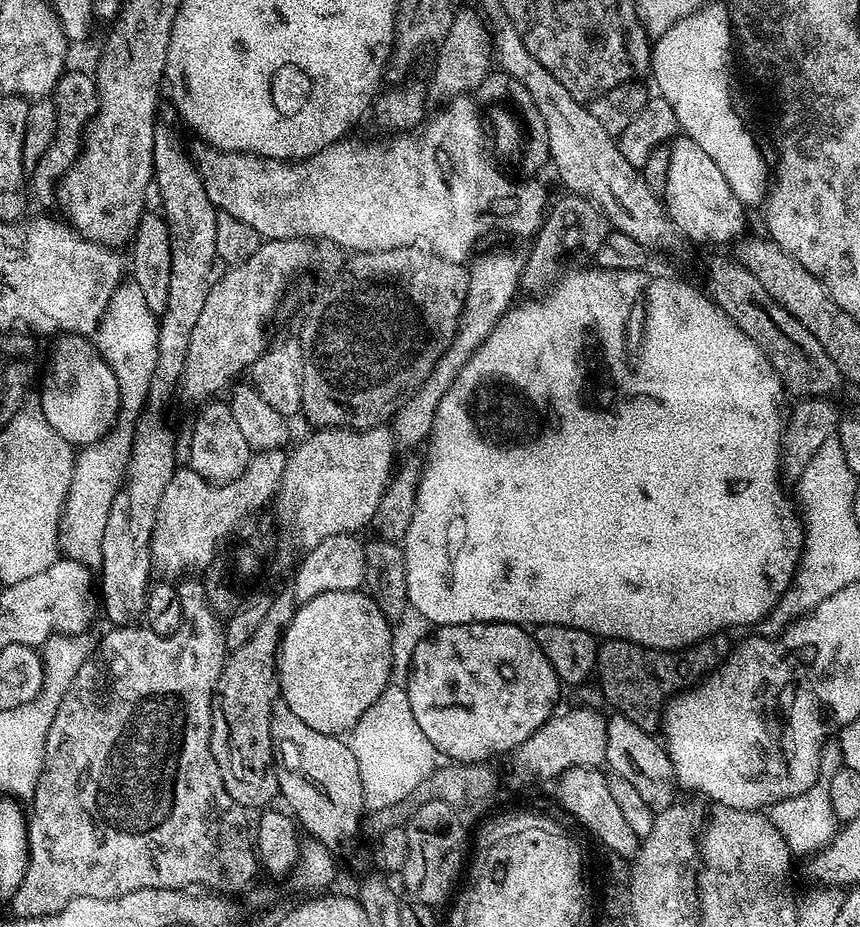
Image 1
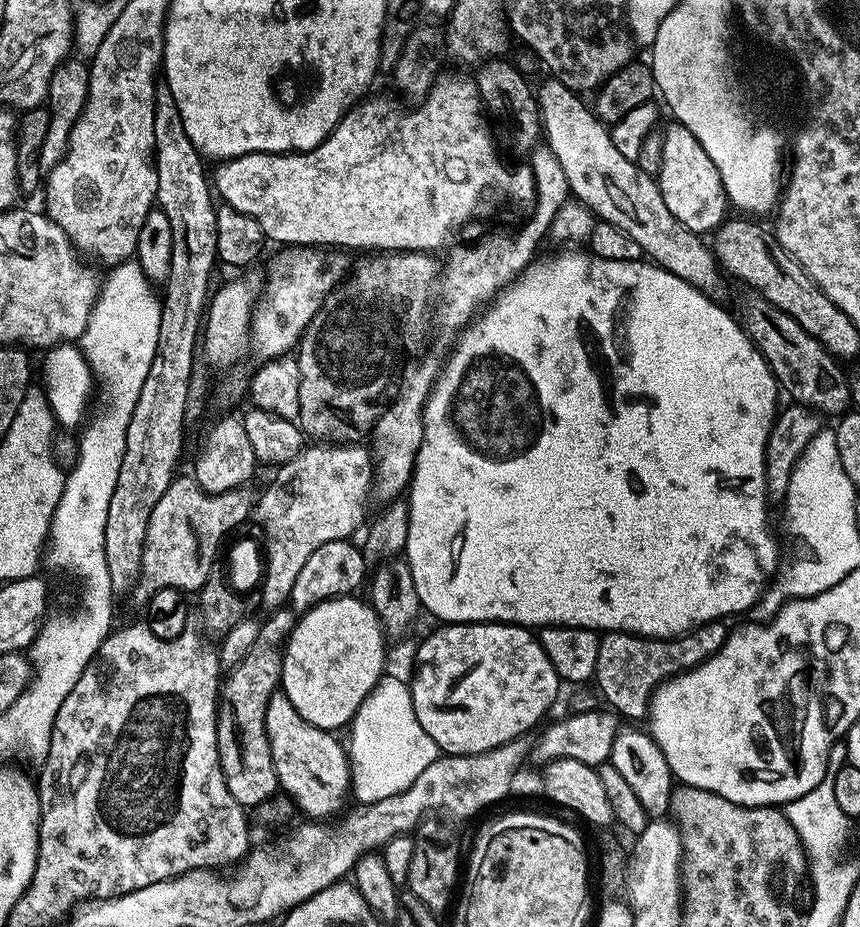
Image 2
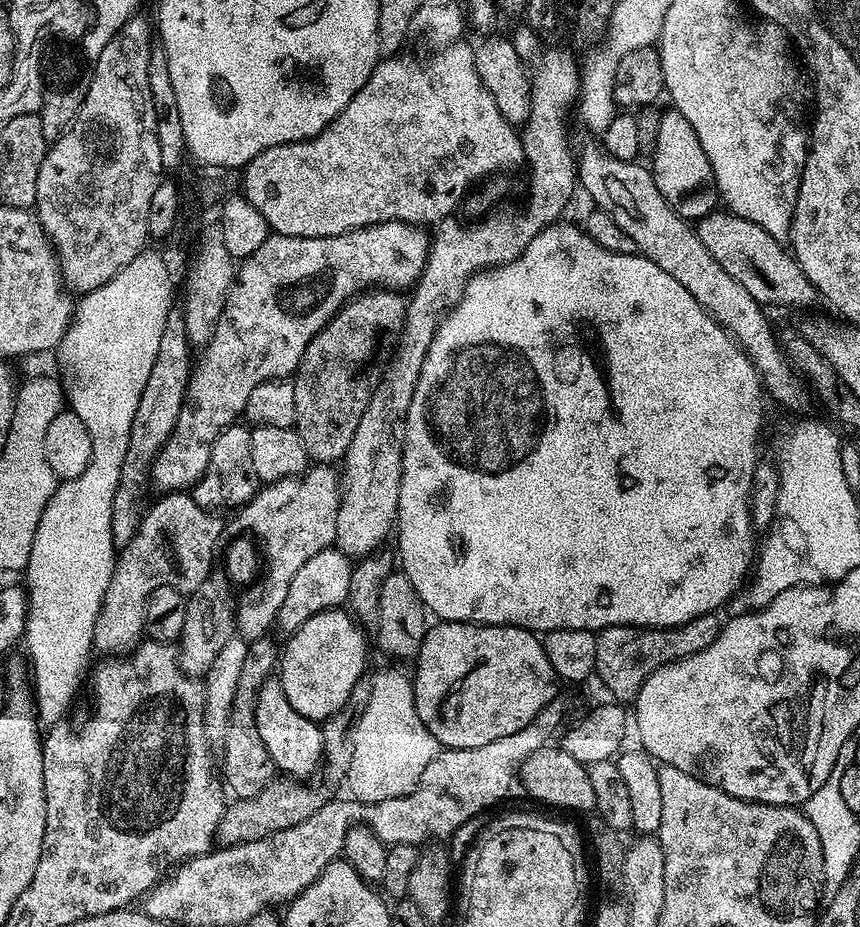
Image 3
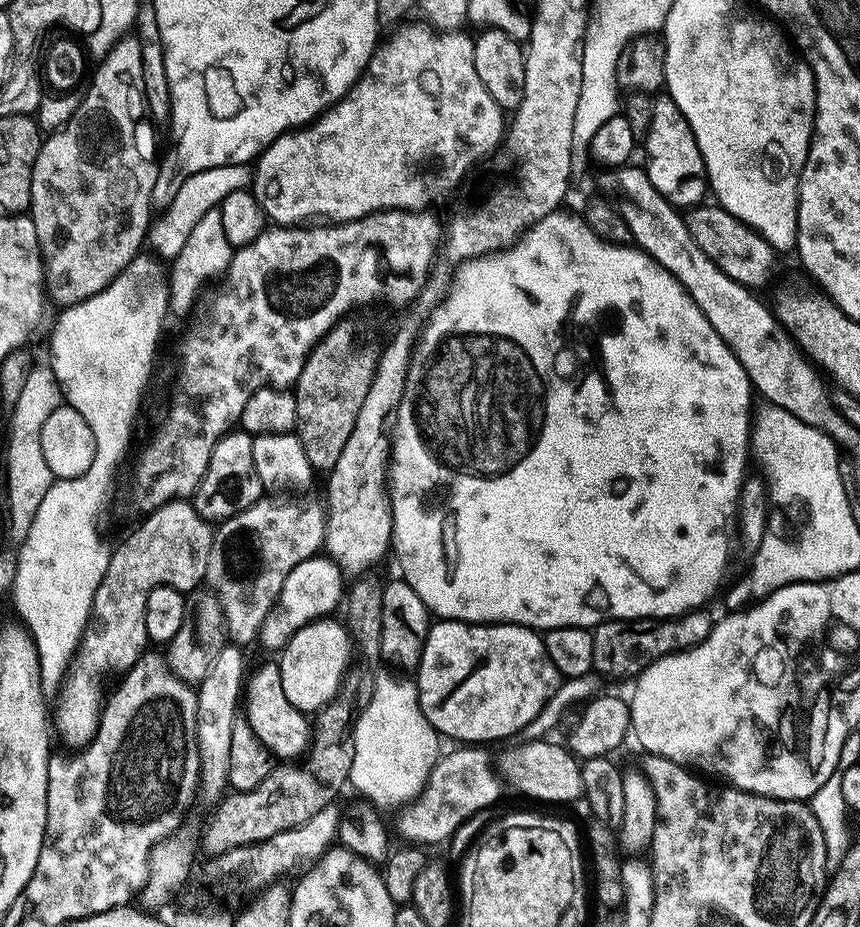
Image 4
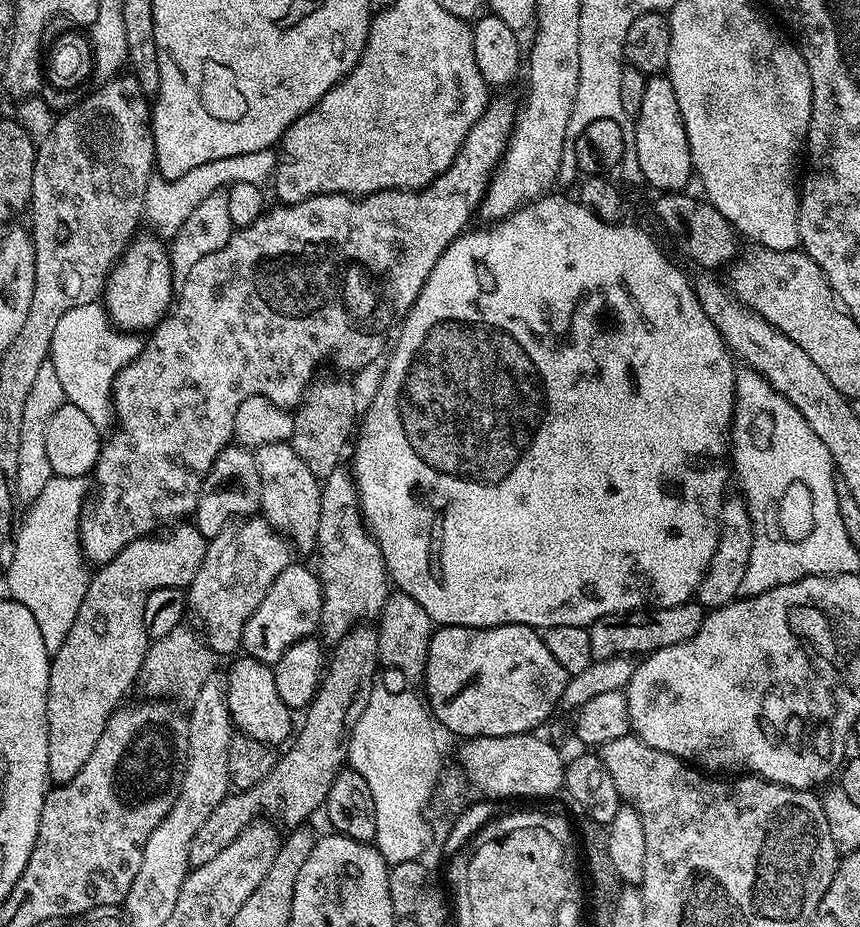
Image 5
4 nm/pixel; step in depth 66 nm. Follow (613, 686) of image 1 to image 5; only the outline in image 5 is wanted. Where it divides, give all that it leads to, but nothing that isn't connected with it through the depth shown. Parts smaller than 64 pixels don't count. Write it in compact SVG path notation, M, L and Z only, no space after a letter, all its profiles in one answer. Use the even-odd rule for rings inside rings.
M689 602L670 606L669 608L649 607L647 610L635 612L615 612L598 618L587 625L590 634L590 650L593 661L608 660L611 656L625 654L651 654L659 648L685 644L702 626L706 609L699 602Z

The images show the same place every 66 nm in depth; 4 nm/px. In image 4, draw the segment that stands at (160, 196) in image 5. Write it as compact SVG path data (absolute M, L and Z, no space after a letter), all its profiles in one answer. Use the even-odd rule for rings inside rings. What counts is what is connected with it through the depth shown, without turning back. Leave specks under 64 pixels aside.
M227 164L226 166L214 166L210 170L202 170L190 178L186 178L186 182L182 182L178 194L174 194L174 202L167 204L161 211L164 213L161 216L159 213L151 221L146 237L150 248L152 244L153 250L158 255L165 256L165 261L171 262L178 254L178 250L182 250L182 246L186 246L186 238L190 238L190 230L194 230L194 226L198 226L198 218L202 218L202 214L206 214L211 208L219 208L226 198L226 194L234 194L234 190L248 188L253 175L253 169L249 165Z

